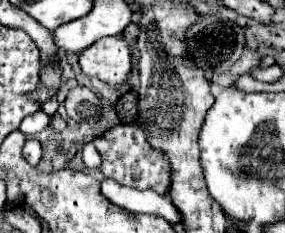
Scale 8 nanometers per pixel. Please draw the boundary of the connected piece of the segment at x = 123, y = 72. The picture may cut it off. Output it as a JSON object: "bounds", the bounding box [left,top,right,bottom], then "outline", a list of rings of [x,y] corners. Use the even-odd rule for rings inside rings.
{"bounds":[80,37,132,89],"outline":[[[106,37],[80,53],[80,67],[86,75],[120,89],[132,71],[132,55],[124,37]]]}

